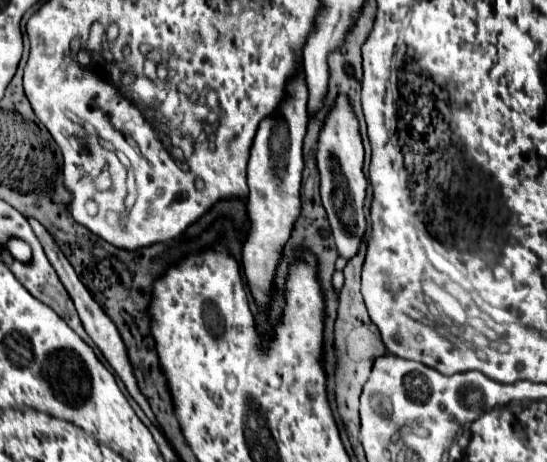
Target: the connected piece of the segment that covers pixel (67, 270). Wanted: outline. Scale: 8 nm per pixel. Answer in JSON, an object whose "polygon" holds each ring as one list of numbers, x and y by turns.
{"polygon":[[30,219,30,225,32,225,32,229,34,229,34,233,36,233,36,237,38,237,38,241,42,243,42,247,44,247,44,253,46,253,46,257,48,257,48,261,50,261,50,265,54,267,54,271,58,273,58,277,60,277,60,281,62,281,62,285,66,287,66,291,70,293,70,297,72,297,72,301,74,301,74,305,76,305,76,309,78,309,78,315,80,315,80,319,82,319,82,325,84,325,84,329,86,329,86,333,92,337,92,341,98,345,98,349,104,353,104,357,108,359,108,363,114,367,114,371,120,375,120,379,126,383,126,387,128,387,128,391,130,391,130,395,140,403,140,407,146,411,146,415,156,423,156,419,154,419,154,413,152,413,152,409,150,409,150,405,148,405,148,401,146,401,146,397,138,391,138,387,136,387,136,381,134,381,134,373,132,373,132,369,130,369,130,361,126,361,126,349,124,349,124,343,122,343,122,337,120,337,120,333,118,333,118,329,116,329,116,325,112,323,112,319,104,313,104,309,92,299,92,295,88,293,88,289,84,287,84,283,80,281,80,277,76,275,76,271,74,271,74,267,70,265,70,261,64,257,64,253,58,249,58,245,54,243,54,239,50,237,50,233,44,229,44,225,40,225,36,219]]}

